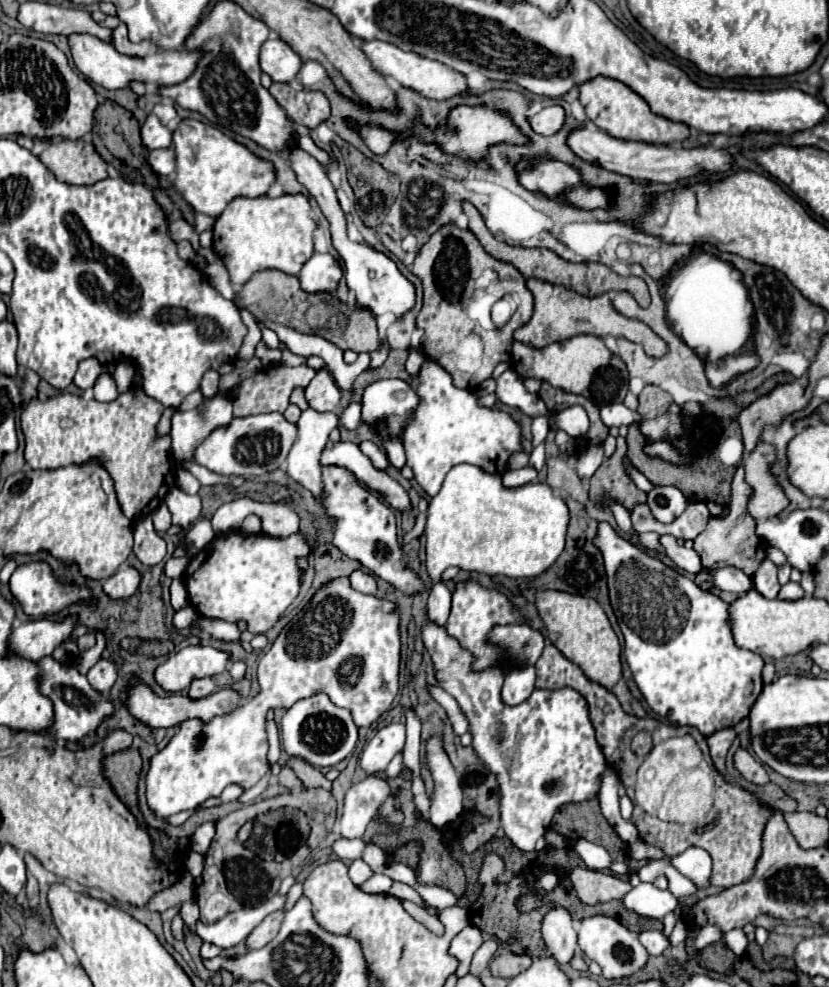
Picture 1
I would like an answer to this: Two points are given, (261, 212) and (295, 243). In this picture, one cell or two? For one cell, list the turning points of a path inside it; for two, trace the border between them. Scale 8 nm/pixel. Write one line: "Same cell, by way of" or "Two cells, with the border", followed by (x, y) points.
Same cell, by way of (272, 235)

